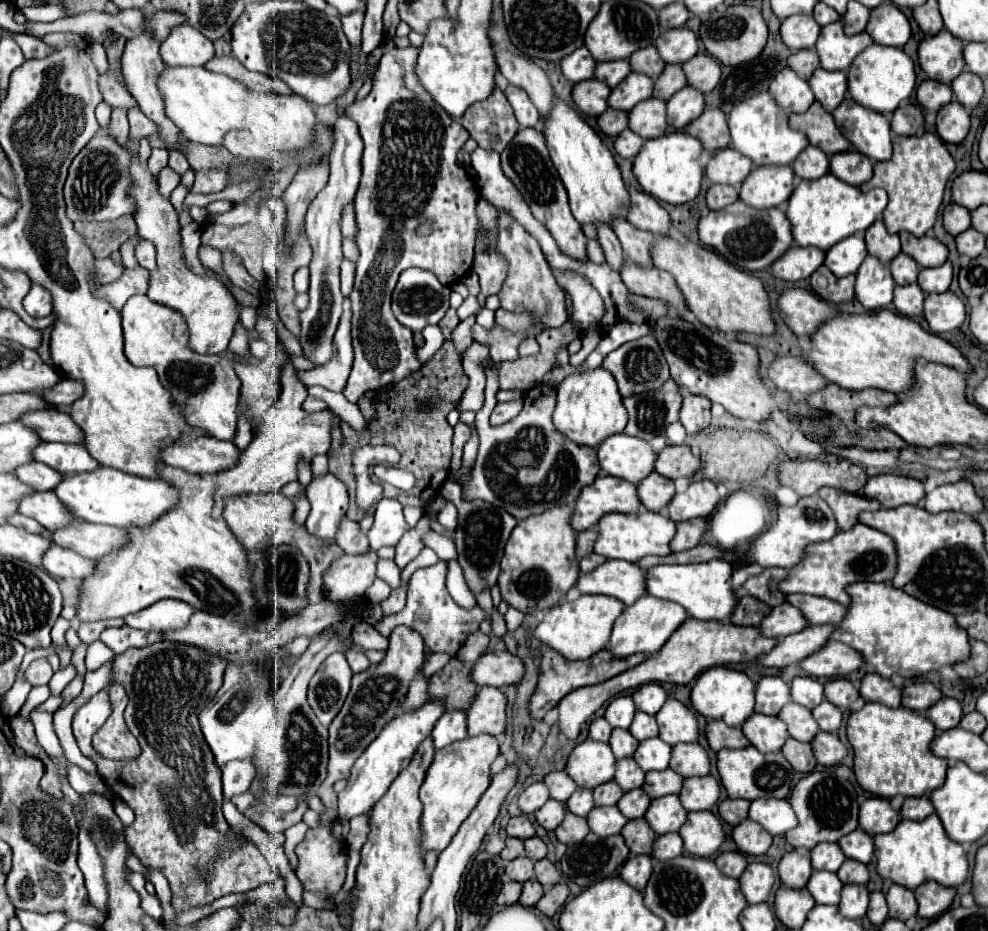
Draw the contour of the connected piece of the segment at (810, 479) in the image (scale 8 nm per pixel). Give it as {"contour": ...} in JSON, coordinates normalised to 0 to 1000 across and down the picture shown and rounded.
{"contour":[[[794,494],[787,496],[787,516],[808,533],[822,533],[832,522],[870,531],[872,520],[877,520],[877,507],[860,494]]]}

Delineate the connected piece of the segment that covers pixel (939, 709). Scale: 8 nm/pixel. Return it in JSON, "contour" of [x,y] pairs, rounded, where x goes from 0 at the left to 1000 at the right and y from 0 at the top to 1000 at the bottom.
{"contour":[[[955,748],[949,752],[949,756],[945,756],[945,760],[939,760],[937,769],[941,769],[949,784],[962,784],[968,782],[974,773],[974,758],[970,752]]]}

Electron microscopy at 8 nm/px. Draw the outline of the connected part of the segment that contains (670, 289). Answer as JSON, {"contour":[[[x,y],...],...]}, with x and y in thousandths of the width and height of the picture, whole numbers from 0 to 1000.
{"contour":[[[632,279],[628,296],[640,316],[654,320],[670,320],[678,329],[688,329],[688,337],[692,339],[694,329],[690,327],[690,314],[686,314],[686,307],[676,292],[666,290],[662,286],[650,288],[640,279]]]}

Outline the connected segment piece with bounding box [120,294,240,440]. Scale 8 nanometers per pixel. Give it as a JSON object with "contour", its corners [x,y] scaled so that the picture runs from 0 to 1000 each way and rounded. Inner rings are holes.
{"contour":[[[140,316],[130,320],[123,331],[126,352],[126,380],[136,393],[154,393],[168,419],[174,423],[174,432],[182,438],[188,453],[196,460],[221,473],[235,473],[241,451],[241,425],[243,406],[237,400],[237,389],[223,380],[198,380],[190,374],[190,352],[184,339],[164,327],[156,327],[150,318]],[[174,393],[174,410],[172,410]]]}

